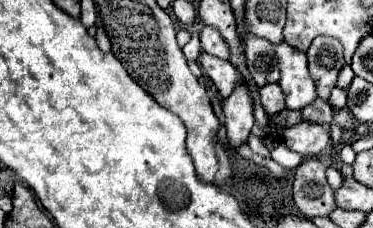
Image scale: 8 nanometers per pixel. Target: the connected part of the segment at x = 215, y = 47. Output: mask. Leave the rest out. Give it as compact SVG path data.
M204 26L204 28L202 28L200 44L202 44L202 52L206 52L206 54L210 54L210 56L216 56L216 58L222 58L222 60L228 60L228 58L230 58L228 44L226 44L224 38L220 36L220 32L216 32L216 30L210 28L210 26Z

